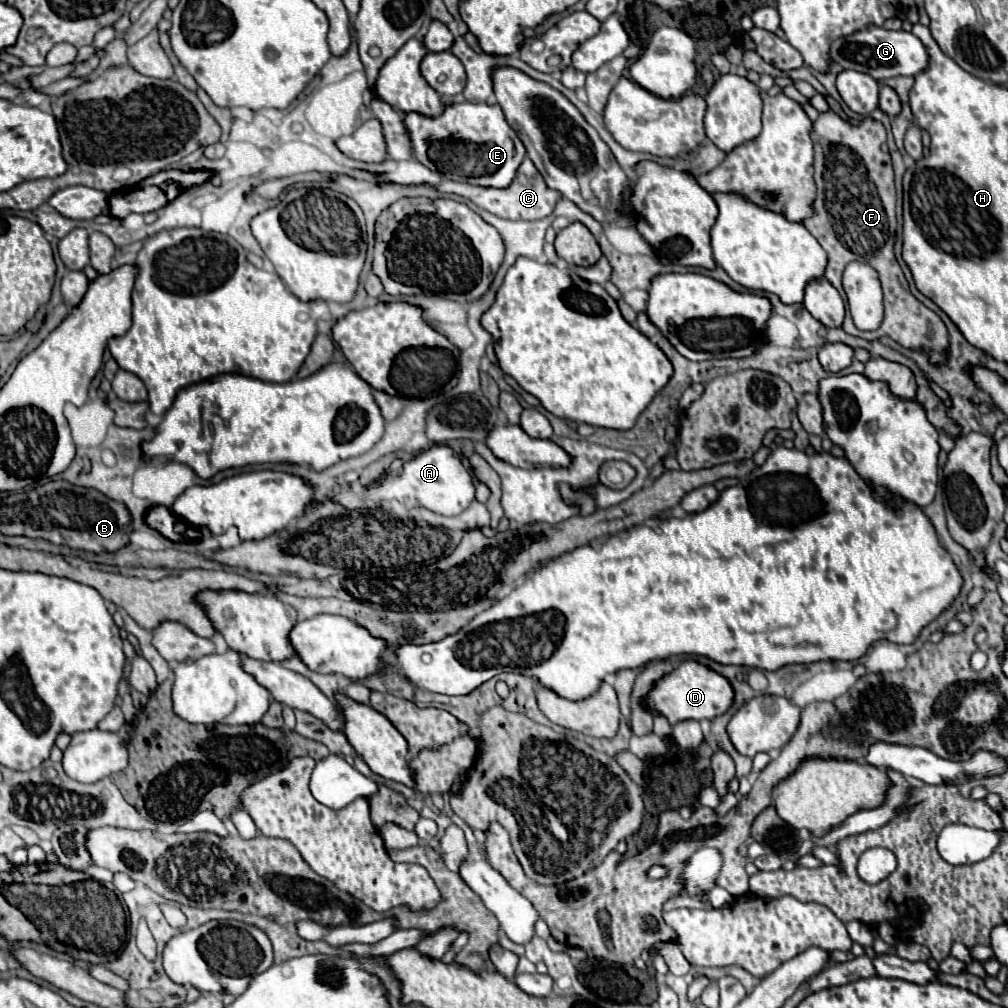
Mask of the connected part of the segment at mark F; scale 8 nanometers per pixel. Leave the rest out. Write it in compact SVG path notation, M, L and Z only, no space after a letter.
M831 109L827 113L821 113L815 121L813 121L813 129L811 129L811 141L813 141L813 149L815 149L815 161L813 161L813 177L815 177L815 185L819 189L817 197L815 197L815 217L809 217L807 221L803 221L803 225L809 229L809 233L819 241L819 245L827 251L827 269L825 269L825 277L843 293L841 287L841 275L847 263L851 261L861 261L871 265L881 279L881 287L883 287L883 323L879 329L875 331L859 331L851 317L849 311L845 315L843 321L843 329L851 335L863 337L863 339L879 339L881 335L889 335L891 339L895 339L897 343L901 343L903 347L909 349L919 349L919 347L927 347L931 351L931 361L933 363L943 363L947 357L947 327L941 321L941 317L937 313L933 313L929 307L925 307L921 301L917 301L911 291L909 291L909 283L893 255L893 241L895 241L895 185L893 185L893 167L891 167L891 157L887 153L881 151L881 143L885 141L885 127L881 121L875 121L873 117L863 119L863 123L859 127L849 125L847 121L843 121L837 113L833 113Z

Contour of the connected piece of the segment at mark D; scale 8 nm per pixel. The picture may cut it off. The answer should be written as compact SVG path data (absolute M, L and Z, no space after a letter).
M689 659L689 661L683 661L669 675L665 675L661 681L657 681L657 685L647 697L647 707L657 709L671 721L671 725L675 725L685 719L695 719L695 721L715 719L733 705L733 699L735 699L735 691L727 681L727 677L715 673L703 663Z

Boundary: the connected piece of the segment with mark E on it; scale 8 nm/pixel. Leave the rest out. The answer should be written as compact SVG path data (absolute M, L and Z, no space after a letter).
M471 101L445 103L443 113L439 117L405 113L403 121L411 137L413 155L419 163L423 163L427 169L439 169L439 173L443 175L453 175L453 179L467 179L473 185L507 187L525 157L525 147L519 141L517 133L507 125L499 105Z

